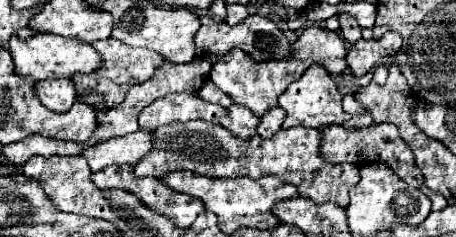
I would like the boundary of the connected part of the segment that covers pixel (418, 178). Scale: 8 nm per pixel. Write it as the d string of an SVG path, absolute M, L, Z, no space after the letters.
M371 124L367 128L357 128L357 130L345 130L343 126L329 126L327 132L323 132L321 136L321 154L327 162L333 162L333 164L351 162L351 164L363 166L369 160L371 162L385 160L395 170L395 174L409 186L419 188L423 184L423 176L419 168L413 164L411 148L401 140L395 124Z

